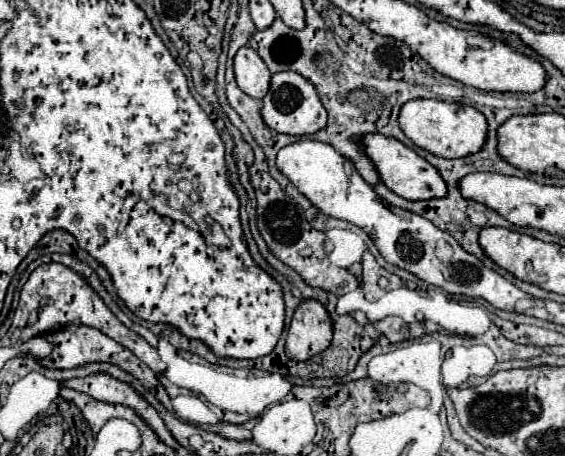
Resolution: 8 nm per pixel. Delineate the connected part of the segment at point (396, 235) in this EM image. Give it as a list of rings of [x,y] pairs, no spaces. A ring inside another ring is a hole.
[[[317,140],[293,142],[293,144],[289,144],[289,146],[279,150],[279,154],[277,154],[277,168],[297,186],[297,190],[315,208],[319,208],[327,216],[333,216],[333,218],[339,218],[339,220],[347,220],[347,222],[363,228],[369,236],[373,236],[373,242],[375,242],[377,250],[381,252],[381,256],[385,258],[385,262],[415,274],[417,278],[425,280],[427,284],[439,286],[439,288],[447,290],[449,294],[463,294],[463,296],[483,298],[491,306],[501,308],[501,310],[513,310],[513,306],[515,306],[515,302],[519,298],[531,298],[523,290],[519,290],[515,284],[511,284],[507,278],[503,278],[497,272],[493,272],[491,268],[483,266],[479,258],[475,258],[473,254],[461,250],[461,246],[457,244],[457,240],[451,234],[445,234],[443,230],[433,226],[433,222],[429,222],[427,218],[421,218],[419,214],[413,214],[413,212],[407,212],[407,210],[383,204],[381,198],[377,198],[375,190],[357,174],[353,162],[349,162],[349,158],[337,154],[333,150],[333,146],[329,146],[325,142],[317,142]]]

